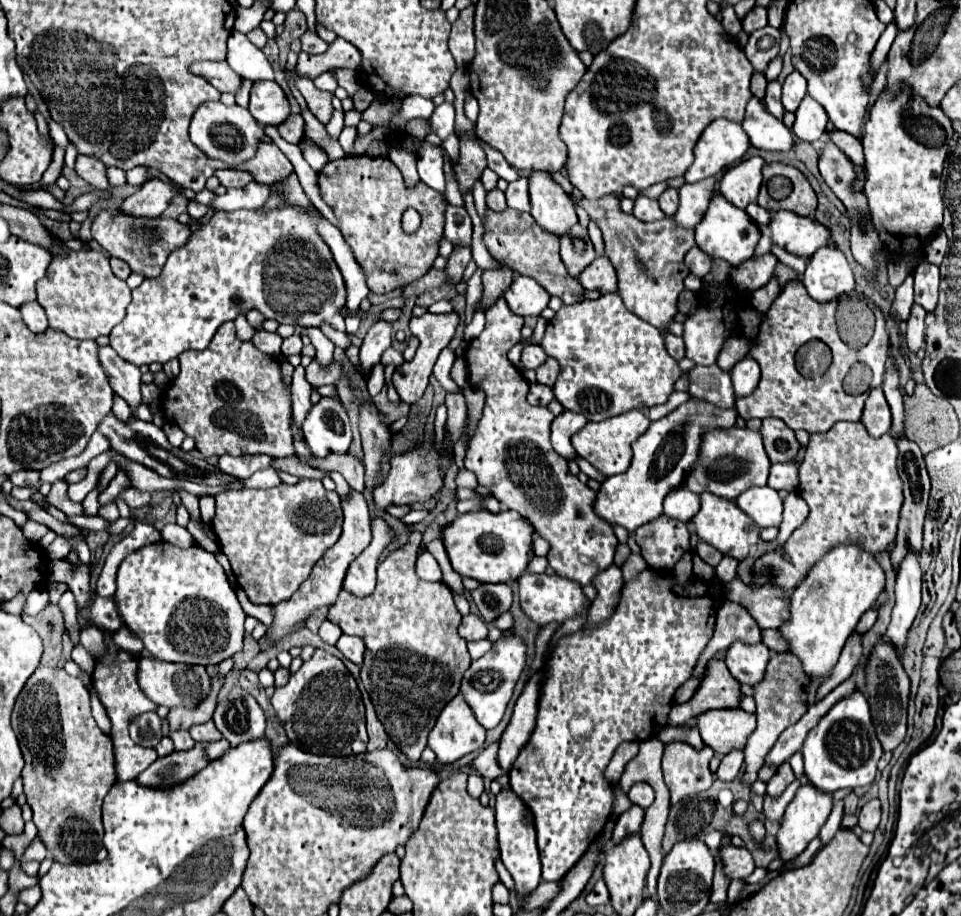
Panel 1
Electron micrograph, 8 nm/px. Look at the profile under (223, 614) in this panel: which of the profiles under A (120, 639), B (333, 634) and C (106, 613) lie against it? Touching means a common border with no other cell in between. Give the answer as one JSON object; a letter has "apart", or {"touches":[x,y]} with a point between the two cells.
{"A":{"touches":[135,634]},"B":"apart","C":{"touches":[118,610]}}

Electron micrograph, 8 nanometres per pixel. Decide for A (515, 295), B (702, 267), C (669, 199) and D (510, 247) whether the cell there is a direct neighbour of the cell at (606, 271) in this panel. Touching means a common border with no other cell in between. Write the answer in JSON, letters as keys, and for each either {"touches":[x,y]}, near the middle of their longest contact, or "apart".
{"A":"apart","B":"apart","C":"apart","D":{"touches":[579,283]}}

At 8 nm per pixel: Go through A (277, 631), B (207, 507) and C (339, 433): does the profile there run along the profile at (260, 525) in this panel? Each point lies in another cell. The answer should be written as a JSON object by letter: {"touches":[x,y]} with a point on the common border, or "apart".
{"A":{"touches":[320,558]},"B":{"touches":[214,511]},"C":"apart"}

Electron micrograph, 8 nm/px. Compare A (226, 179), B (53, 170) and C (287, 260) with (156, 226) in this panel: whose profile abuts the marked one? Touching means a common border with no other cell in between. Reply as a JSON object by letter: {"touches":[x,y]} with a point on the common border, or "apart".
{"A":"apart","B":"apart","C":{"touches":[167,258]}}

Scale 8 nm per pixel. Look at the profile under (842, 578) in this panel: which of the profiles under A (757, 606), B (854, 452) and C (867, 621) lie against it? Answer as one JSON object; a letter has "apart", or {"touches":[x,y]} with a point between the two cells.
{"A":{"touches":[789,614]},"B":{"touches":[830,551]},"C":{"touches":[860,618]}}

